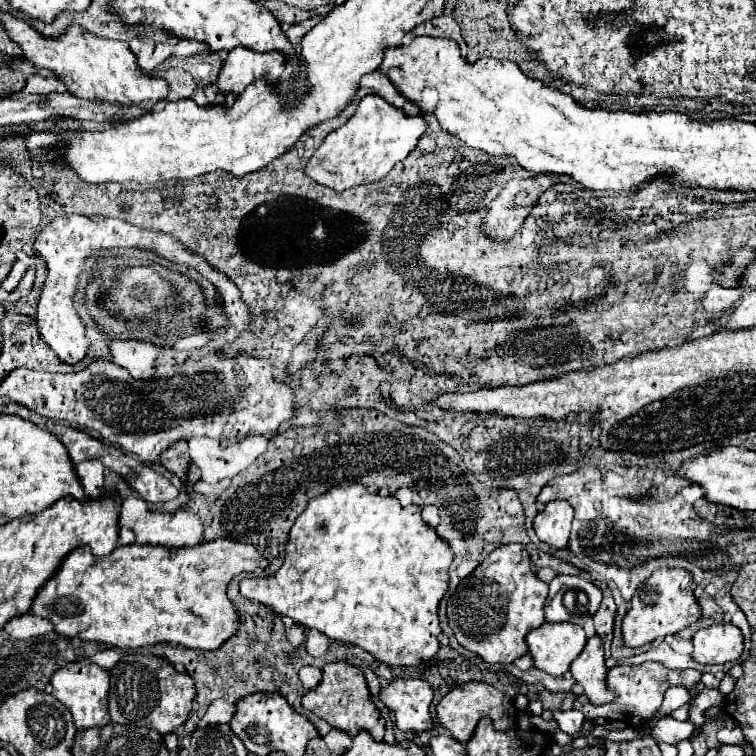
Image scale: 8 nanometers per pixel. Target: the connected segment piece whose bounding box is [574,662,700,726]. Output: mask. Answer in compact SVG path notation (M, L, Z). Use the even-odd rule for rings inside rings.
M644 662L640 666L616 666L608 670L608 676L606 676L606 688L616 692L616 700L596 706L584 694L580 694L574 702L574 710L580 710L588 720L606 718L606 720L622 720L622 722L638 726L638 724L648 722L652 714L658 712L664 690L668 686L682 684L686 688L692 688L696 682L700 682L698 670L670 670L670 668L664 668L660 662Z

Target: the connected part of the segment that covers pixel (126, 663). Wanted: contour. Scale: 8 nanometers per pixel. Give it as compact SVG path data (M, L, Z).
M126 654L110 670L108 714L116 724L146 726L158 730L162 736L178 730L192 710L196 696L194 680L188 672L178 672L170 662L152 654Z

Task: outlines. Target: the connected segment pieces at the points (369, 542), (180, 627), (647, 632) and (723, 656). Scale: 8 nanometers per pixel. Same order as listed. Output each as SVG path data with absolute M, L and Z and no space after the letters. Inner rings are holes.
M360 482L348 486L348 488L332 488L308 502L304 512L296 518L294 526L290 528L288 542L284 548L284 564L276 570L274 576L266 578L244 578L240 582L240 594L248 600L258 600L260 604L268 606L272 612L278 616L288 616L294 622L306 626L306 628L316 628L318 632L326 634L336 642L350 642L354 646L364 648L370 652L378 662L388 664L390 668L394 666L418 666L426 660L430 660L438 652L438 634L441 633L438 624L438 602L442 600L446 588L448 588L448 568L452 564L452 550L448 544L444 544L438 534L422 520L420 516L420 506L410 504L410 506L400 506L398 500L390 496L380 496L380 494L370 494Z
M224 538L196 544L192 548L128 544L118 546L104 558L92 556L88 546L80 546L62 560L48 584L40 588L28 614L50 620L60 636L102 642L118 648L142 648L172 642L194 650L216 650L238 628L238 612L226 598L228 582L240 572L254 572L266 566L268 560L252 544L238 544Z
M656 570L632 598L632 608L622 620L626 646L644 646L656 638L672 636L700 618L700 606L694 598L694 580L688 570Z
M716 624L694 634L692 658L698 664L736 662L744 650L744 638L734 624Z

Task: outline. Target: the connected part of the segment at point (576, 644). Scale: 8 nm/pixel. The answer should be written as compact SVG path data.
M542 624L528 632L526 644L538 670L562 676L568 672L570 662L582 652L586 634L574 624Z

